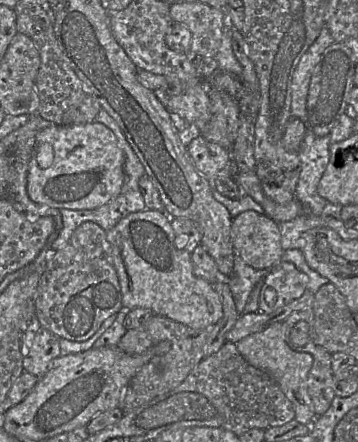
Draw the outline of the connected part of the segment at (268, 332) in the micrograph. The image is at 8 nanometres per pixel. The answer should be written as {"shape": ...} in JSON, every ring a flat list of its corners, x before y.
{"shape":[[277,322,236,343,242,357,252,366,271,375,279,384,295,409,295,419,302,424,314,425,317,419,312,399,308,392,307,379,313,366,314,357,310,353,297,352,291,346,290,336,285,333,285,322]]}

